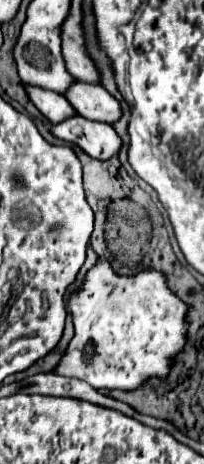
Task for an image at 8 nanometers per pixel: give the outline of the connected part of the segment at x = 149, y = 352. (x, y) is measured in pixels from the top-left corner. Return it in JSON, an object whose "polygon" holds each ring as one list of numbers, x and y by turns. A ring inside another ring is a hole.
{"polygon":[[97,262,89,270,83,288,69,300,75,336,55,374,85,380,97,390,135,390,151,376,167,376,171,358,185,344,187,306,167,288,163,278,157,270,125,278,117,276,109,262],[87,356,95,356,95,360,87,360]]}

